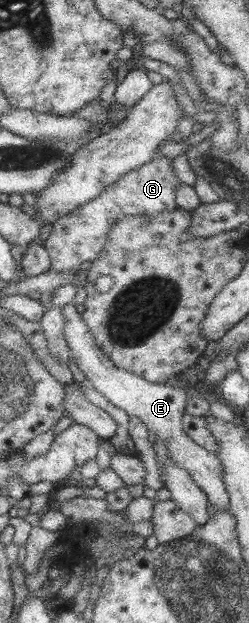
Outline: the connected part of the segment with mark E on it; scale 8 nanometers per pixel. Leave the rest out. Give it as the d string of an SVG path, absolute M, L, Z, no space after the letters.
M75 304L63 305L62 315L64 315L63 335L67 347L72 353L71 366L79 378L83 378L100 395L103 395L114 407L122 409L128 416L138 417L146 426L147 431L154 433L158 439L162 439L164 447L168 449L167 455L170 455L172 463L182 467L183 471L192 479L209 503L216 511L229 511L229 497L226 493L226 487L222 482L222 465L218 461L214 452L206 451L199 445L196 445L181 428L182 415L185 413L184 405L188 395L184 389L170 386L168 383L150 383L138 375L128 371L118 369L112 365L107 355L100 350L94 342L88 327L74 308Z

